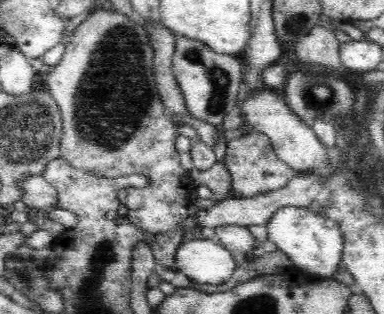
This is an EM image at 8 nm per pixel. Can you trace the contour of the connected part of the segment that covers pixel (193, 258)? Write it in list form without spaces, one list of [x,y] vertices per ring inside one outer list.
[[[210,239],[183,242],[175,255],[175,269],[198,284],[221,284],[230,280],[236,264],[231,251]]]

